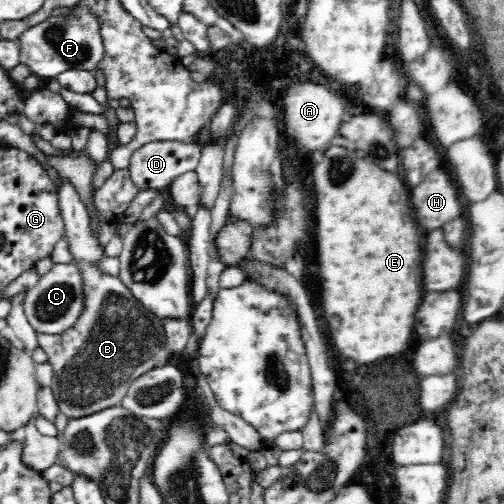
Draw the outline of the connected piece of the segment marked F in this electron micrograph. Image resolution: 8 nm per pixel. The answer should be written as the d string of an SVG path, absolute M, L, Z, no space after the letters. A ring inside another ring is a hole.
M78 9L73 15L50 15L46 20L32 24L15 39L18 43L18 63L26 66L30 74L50 79L65 70L89 70L102 58L102 37L98 33L98 21L86 9Z

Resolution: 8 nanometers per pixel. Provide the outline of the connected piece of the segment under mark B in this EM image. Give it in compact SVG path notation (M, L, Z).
M64 180L59 194L59 209L61 210L66 244L71 255L71 263L76 265L82 276L82 290L84 293L84 308L78 316L74 327L68 328L58 335L37 334L38 345L41 346L52 365L51 387L56 397L59 411L69 418L82 418L98 410L116 406L123 401L130 380L138 378L143 372L148 372L154 366L164 366L169 360L171 352L166 346L164 320L158 318L146 307L138 302L121 279L102 267L102 260L106 258L106 246L99 240L97 226L92 214L81 202L75 189Z

